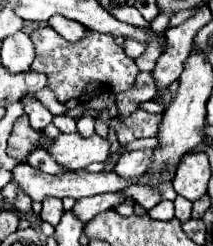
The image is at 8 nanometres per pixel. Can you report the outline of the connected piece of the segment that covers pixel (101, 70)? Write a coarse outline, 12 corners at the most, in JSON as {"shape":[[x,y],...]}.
{"shape":[[56,30],[30,34],[34,72],[60,102],[88,82],[120,94],[138,68],[108,34],[68,42]]}

